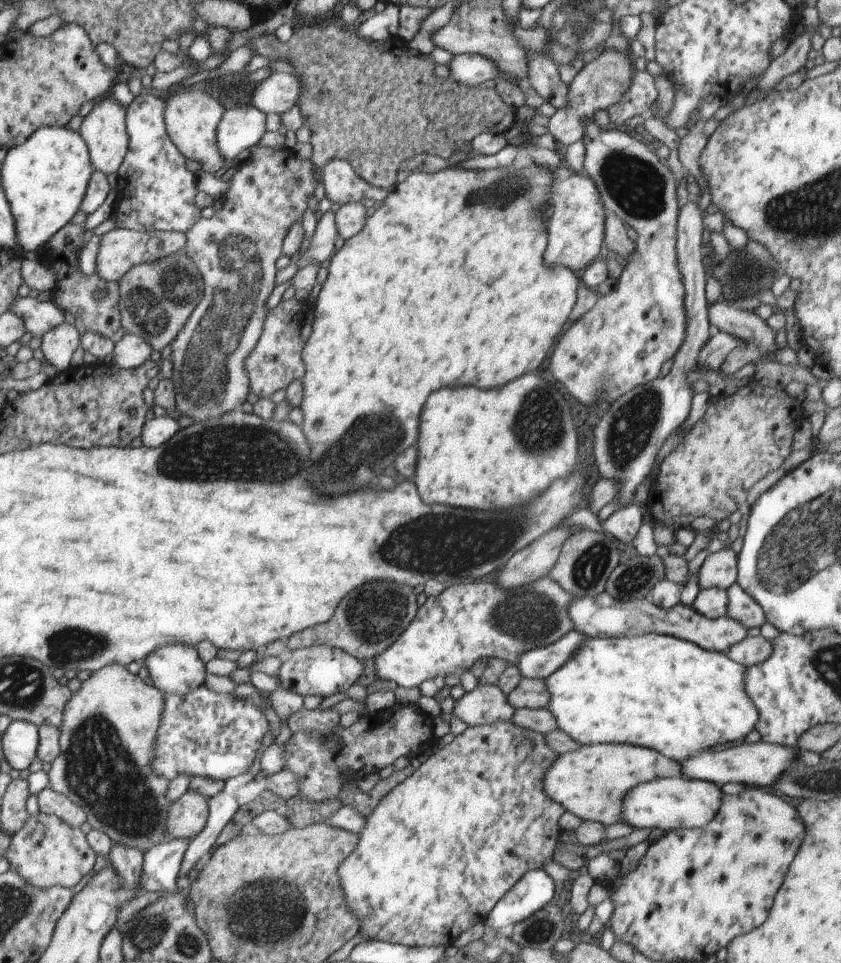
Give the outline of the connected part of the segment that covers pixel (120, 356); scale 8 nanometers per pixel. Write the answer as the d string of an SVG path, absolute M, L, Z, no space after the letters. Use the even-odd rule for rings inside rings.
M126 333L113 348L112 365L120 369L135 369L150 360L153 348L141 336Z

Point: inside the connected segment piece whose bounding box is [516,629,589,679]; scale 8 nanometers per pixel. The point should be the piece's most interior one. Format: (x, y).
(540, 663)

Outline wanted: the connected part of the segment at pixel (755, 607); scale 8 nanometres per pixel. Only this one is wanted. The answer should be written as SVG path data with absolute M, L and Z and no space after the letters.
M736 582L727 590L729 610L727 616L743 624L747 629L762 626L766 622L765 612L745 590Z

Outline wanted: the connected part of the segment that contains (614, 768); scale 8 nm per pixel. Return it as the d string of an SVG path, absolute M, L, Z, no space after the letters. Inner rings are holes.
M602 743L583 745L578 750L561 754L546 771L543 788L566 811L579 816L583 821L596 821L609 827L621 822L623 800L630 789L642 783L682 774L678 761L654 749L628 743Z

